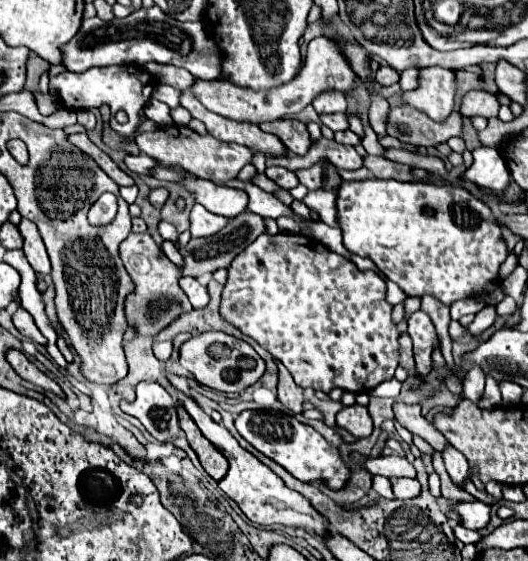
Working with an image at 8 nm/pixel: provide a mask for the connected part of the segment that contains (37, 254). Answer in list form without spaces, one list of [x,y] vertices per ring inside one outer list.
[[[21,220],[19,224],[19,230],[21,230],[21,236],[25,240],[23,244],[23,252],[29,260],[29,264],[33,266],[33,270],[41,276],[45,274],[51,274],[51,264],[49,264],[49,256],[47,256],[47,250],[45,250],[45,244],[39,236],[39,230],[35,228],[35,224],[31,220]]]

